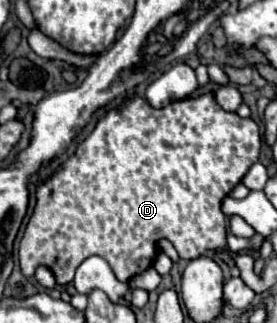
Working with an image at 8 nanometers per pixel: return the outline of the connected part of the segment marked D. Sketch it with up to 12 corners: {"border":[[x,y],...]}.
{"border":[[213,93],[137,95],[37,189],[19,247],[125,283],[157,241],[225,249],[221,201],[259,159]]}

